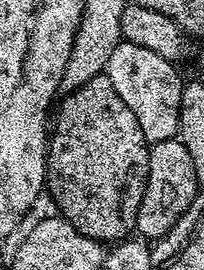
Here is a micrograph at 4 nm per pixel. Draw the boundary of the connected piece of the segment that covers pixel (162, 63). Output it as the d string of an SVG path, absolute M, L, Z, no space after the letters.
M122 40L111 52L110 61L104 69L104 76L111 79L111 87L131 107L135 119L139 119L139 131L143 131L146 142L172 141L178 136L181 128L181 86L183 77L177 74L178 66L139 47L135 43Z

